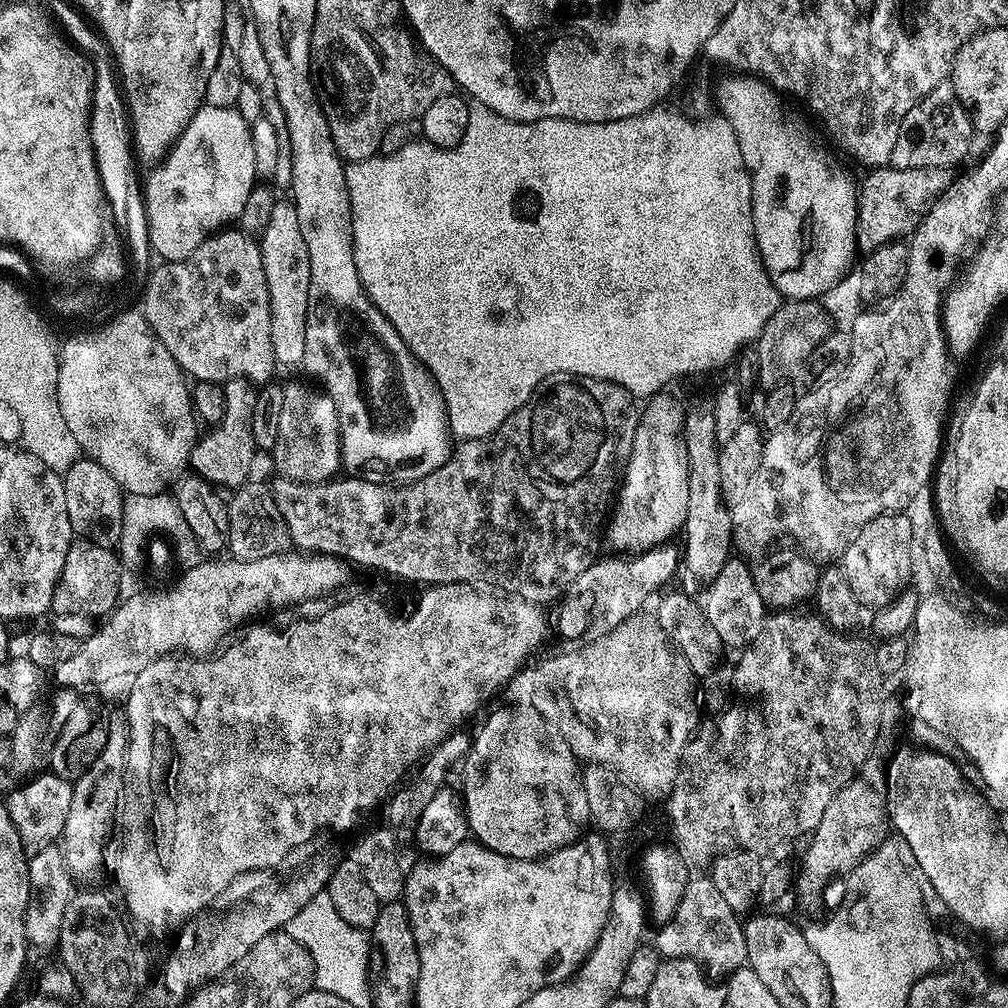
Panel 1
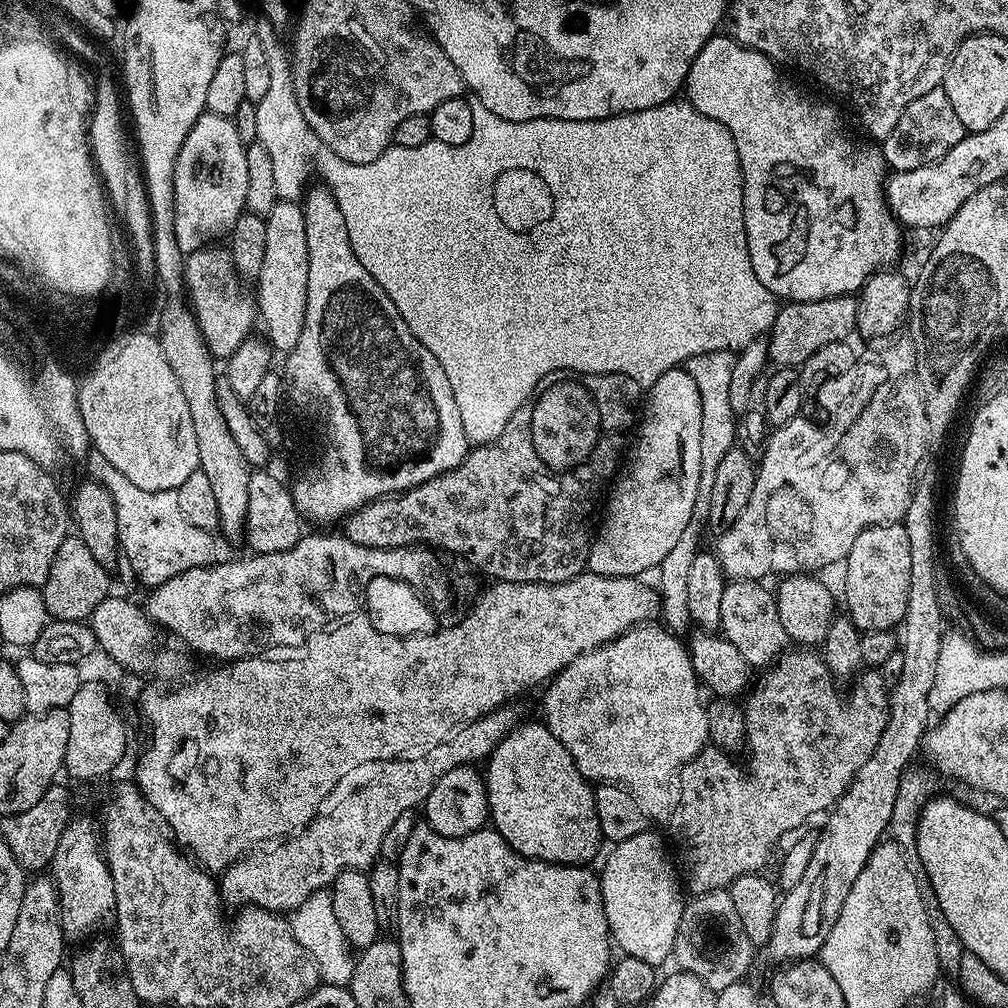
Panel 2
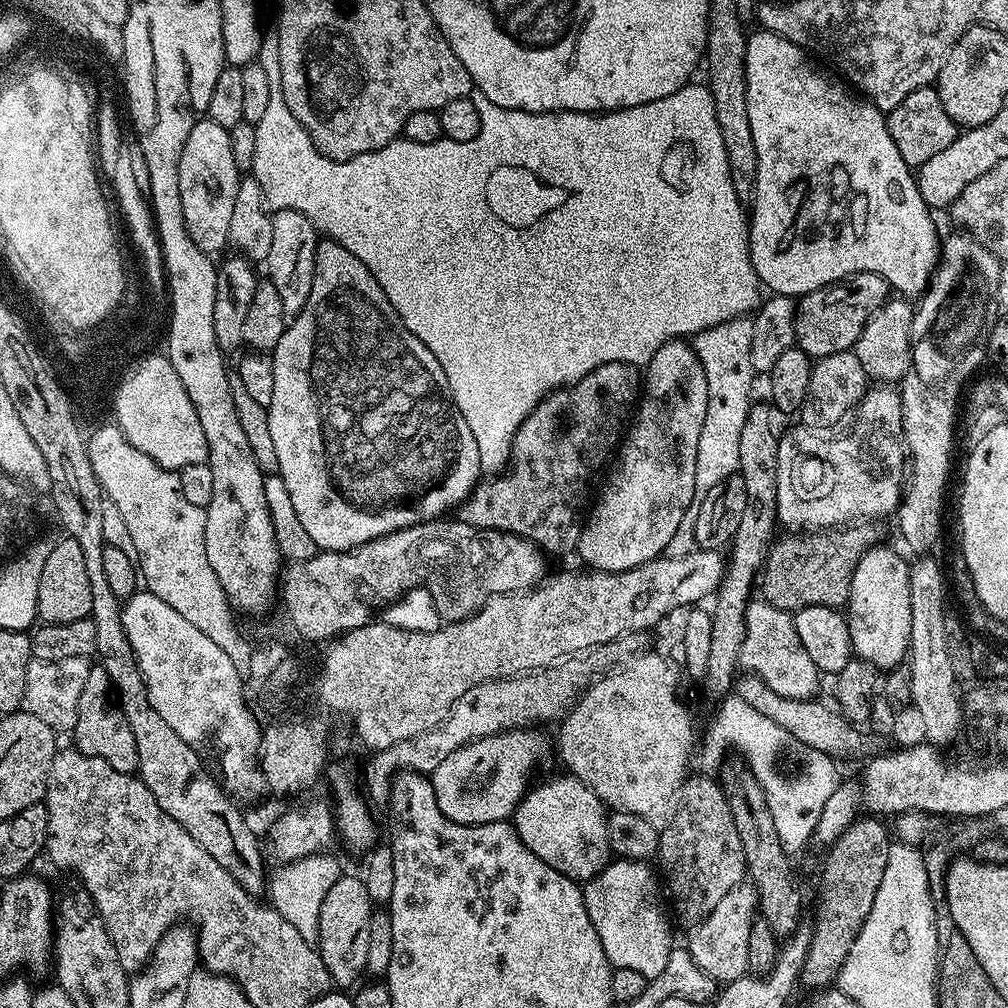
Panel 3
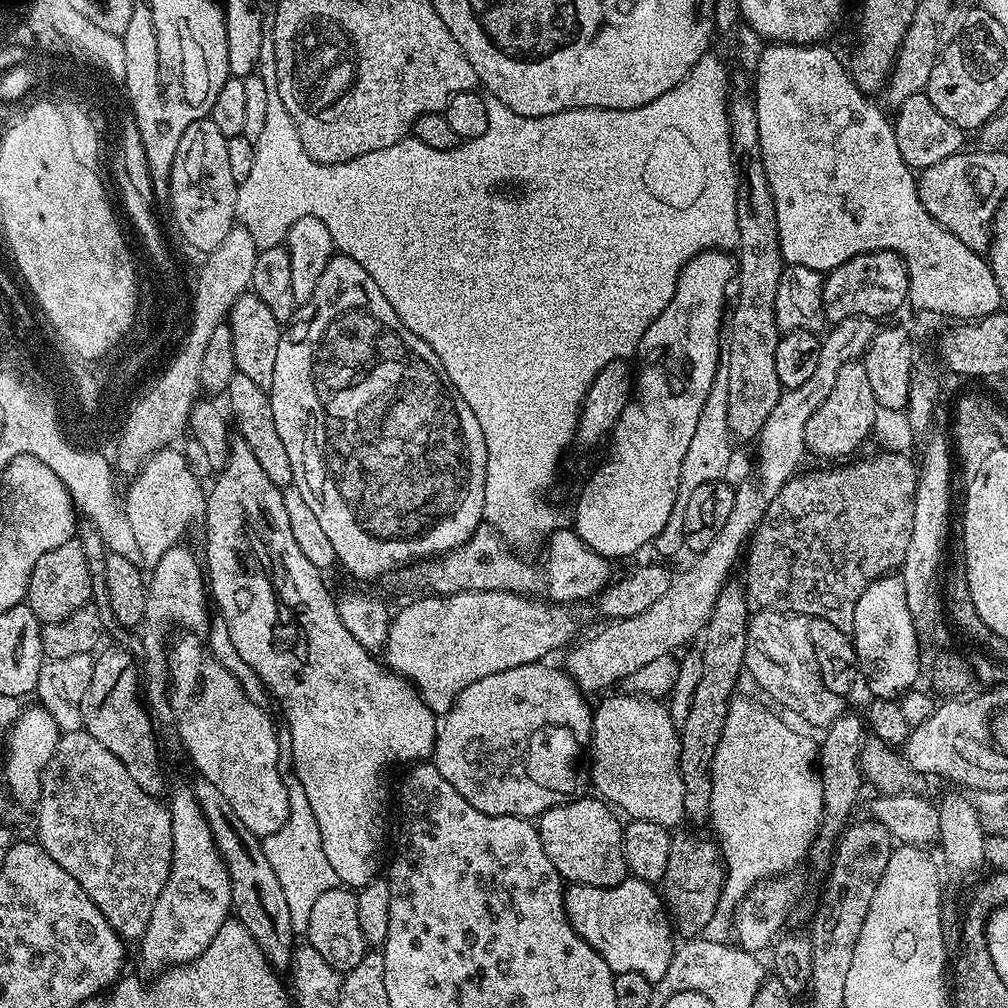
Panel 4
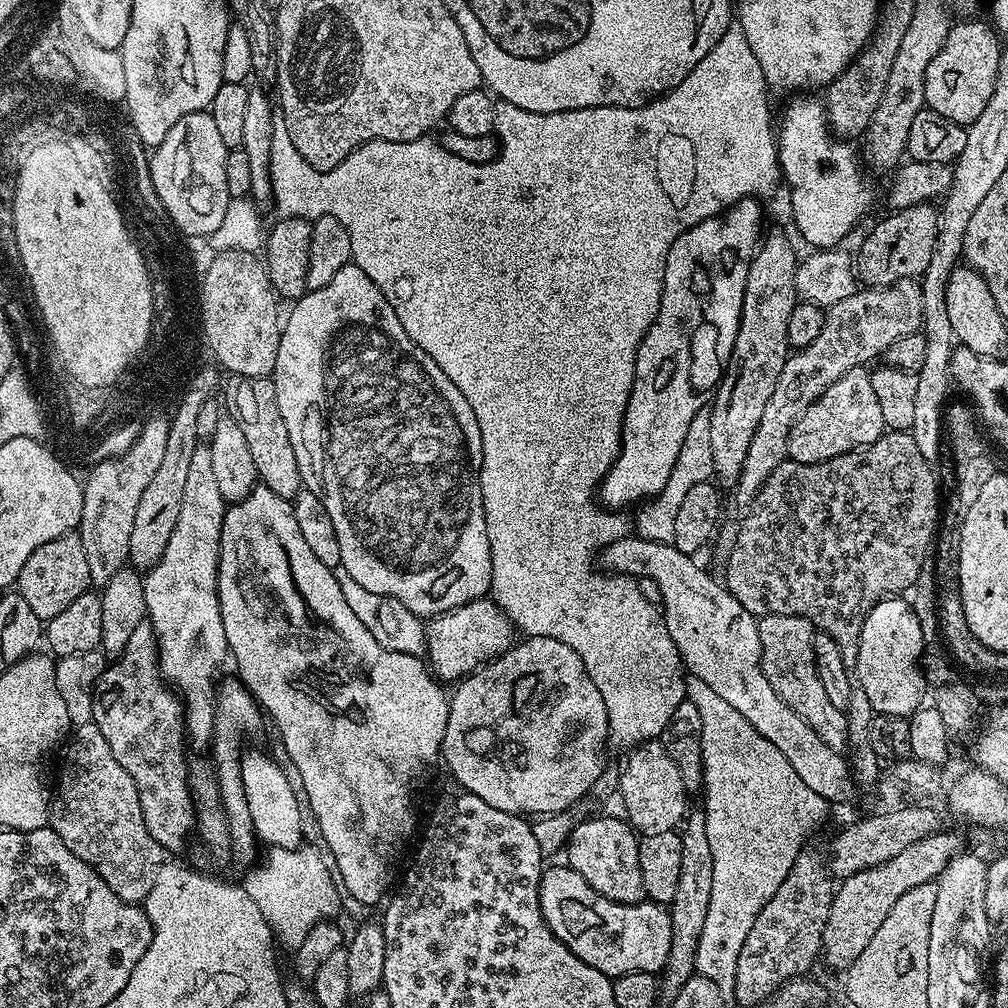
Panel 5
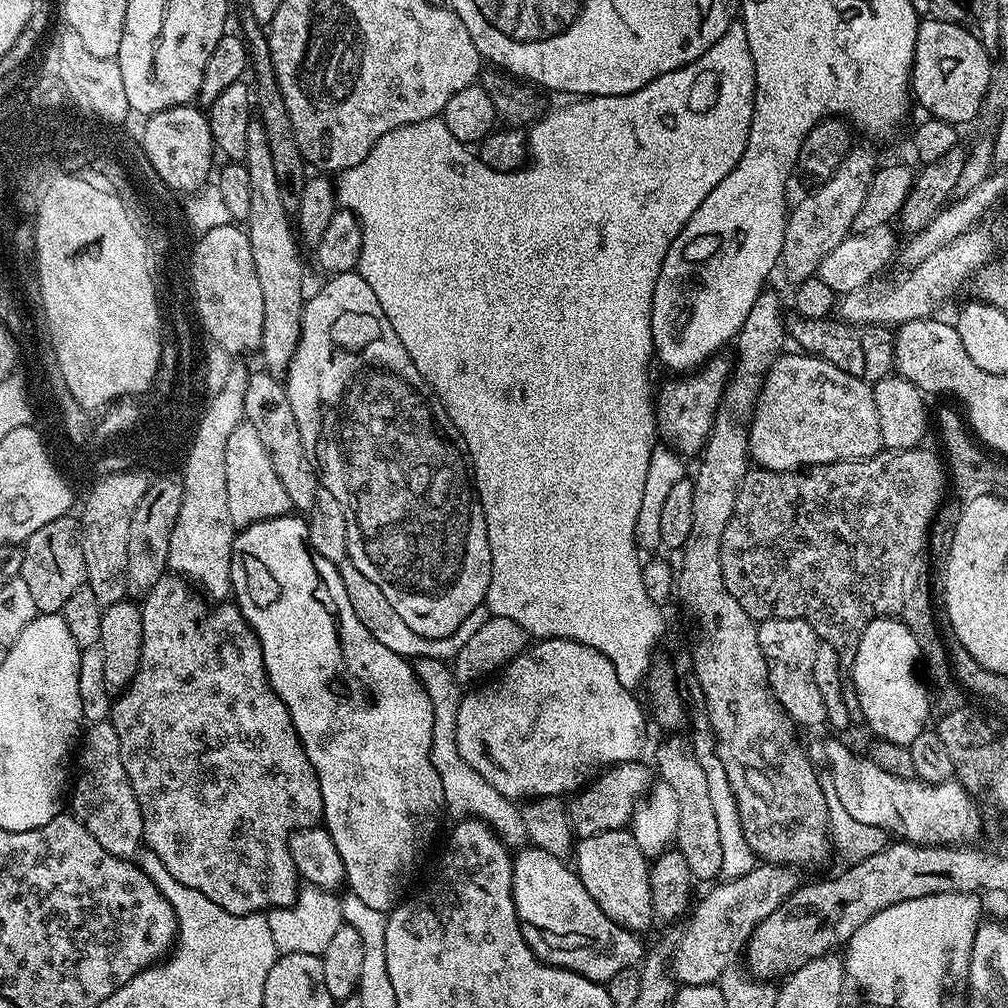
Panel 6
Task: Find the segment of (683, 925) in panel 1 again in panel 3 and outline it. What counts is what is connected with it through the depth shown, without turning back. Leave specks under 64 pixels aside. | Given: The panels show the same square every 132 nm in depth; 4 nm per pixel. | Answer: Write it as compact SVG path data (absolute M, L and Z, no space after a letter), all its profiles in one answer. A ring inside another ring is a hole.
M745 882L734 886L714 910L700 924L691 929L686 947L694 962L706 970L713 980L727 982L737 980L749 971L748 955L750 954L750 926L758 916L758 899L756 889L751 883Z

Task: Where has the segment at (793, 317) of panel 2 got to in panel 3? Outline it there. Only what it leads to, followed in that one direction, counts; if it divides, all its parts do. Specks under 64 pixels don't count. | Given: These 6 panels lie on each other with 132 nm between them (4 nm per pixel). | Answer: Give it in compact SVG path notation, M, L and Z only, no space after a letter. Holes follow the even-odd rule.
M863 272L799 297L796 304L795 347L819 358L855 349L866 322L890 298L888 283L878 274Z

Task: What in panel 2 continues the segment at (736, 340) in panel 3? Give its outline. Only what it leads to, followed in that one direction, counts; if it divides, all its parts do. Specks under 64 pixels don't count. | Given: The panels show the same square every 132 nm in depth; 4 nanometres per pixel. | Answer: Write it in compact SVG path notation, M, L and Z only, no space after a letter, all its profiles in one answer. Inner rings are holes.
M710 350L708 354L694 354L682 365L694 378L698 386L698 398L702 400L702 466L700 467L700 477L698 478L698 494L694 502L694 510L690 514L690 522L686 522L686 530L678 537L678 542L662 558L658 569L660 584L658 591L660 594L659 615L664 616L663 623L673 636L681 638L687 637L692 624L689 607L686 604L686 581L689 576L689 569L694 561L700 545L700 530L706 526L708 515L708 503L710 502L710 486L714 486L714 470L718 470L722 457L728 453L736 444L736 422L729 401L729 387L731 371L734 368L737 353L726 350Z

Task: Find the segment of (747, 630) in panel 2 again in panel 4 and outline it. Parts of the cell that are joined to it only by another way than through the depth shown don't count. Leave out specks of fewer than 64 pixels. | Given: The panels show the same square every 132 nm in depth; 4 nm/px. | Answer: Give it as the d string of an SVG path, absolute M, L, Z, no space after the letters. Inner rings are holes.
M757 611L755 615L749 619L748 622L748 637L746 638L746 654L744 655L744 667L747 675L752 675L752 680L769 696L772 700L777 700L782 707L788 712L793 712L796 716L801 716L808 724L813 724L814 727L820 728L819 730L827 730L832 723L836 721L839 716L844 715L846 711L845 697L834 694L831 690L826 690L826 682L822 682L822 674L818 670L818 662L814 659L814 645L810 643L810 626L808 625L809 617L807 616L794 616L786 612L762 612Z

